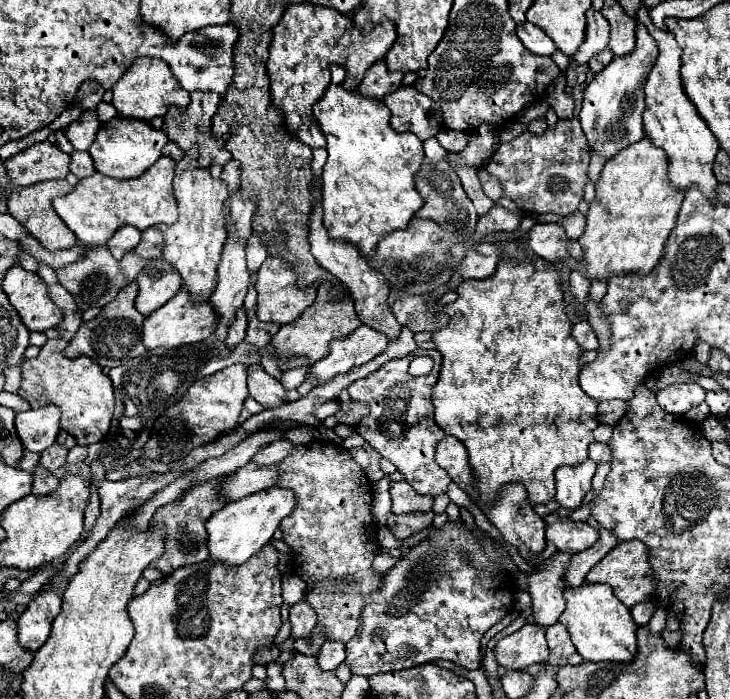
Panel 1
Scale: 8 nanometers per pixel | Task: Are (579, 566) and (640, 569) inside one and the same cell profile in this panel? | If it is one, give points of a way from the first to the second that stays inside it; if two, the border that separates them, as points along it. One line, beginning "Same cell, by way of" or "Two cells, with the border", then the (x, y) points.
Two cells, with the border (585, 583), (585, 577), (588, 575), (588, 572), (612, 548), (615, 548), (617, 543)

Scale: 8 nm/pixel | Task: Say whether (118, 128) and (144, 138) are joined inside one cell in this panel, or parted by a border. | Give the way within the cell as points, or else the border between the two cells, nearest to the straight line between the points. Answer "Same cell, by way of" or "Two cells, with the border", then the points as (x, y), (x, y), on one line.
Same cell, by way of (133, 135)

